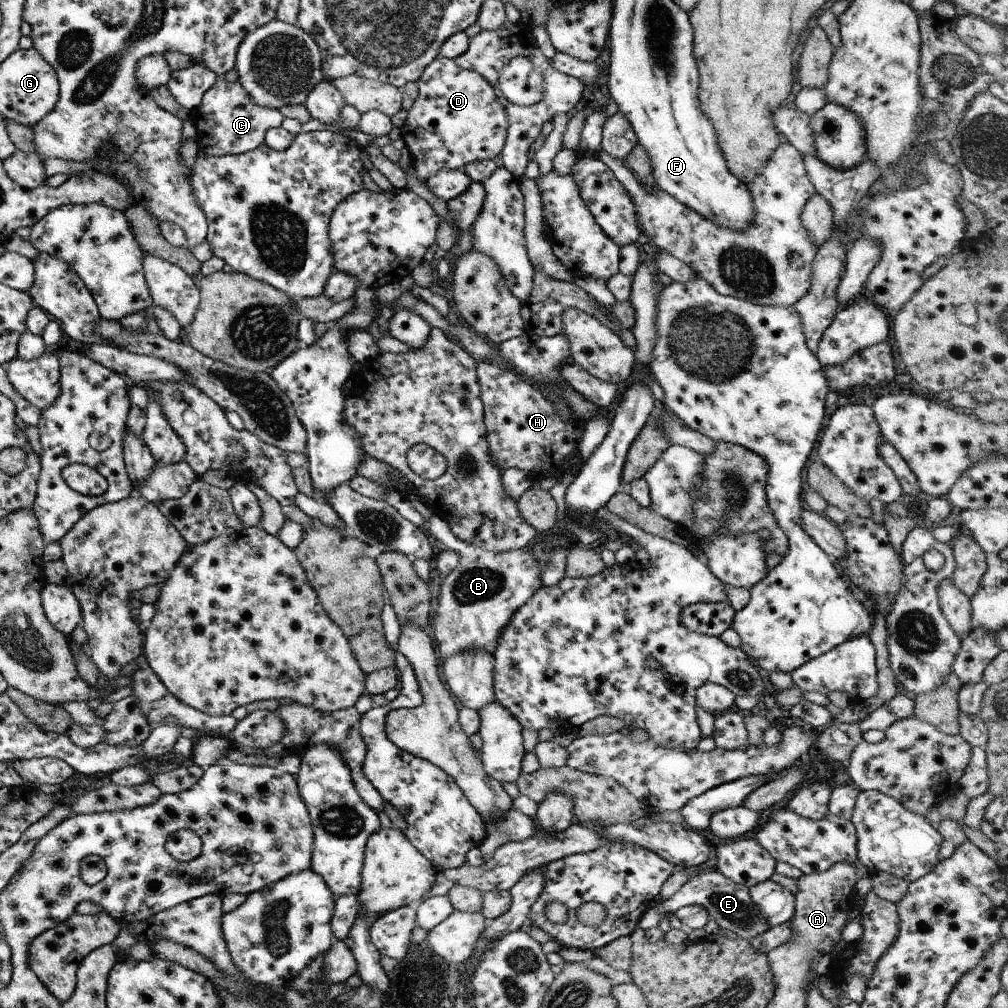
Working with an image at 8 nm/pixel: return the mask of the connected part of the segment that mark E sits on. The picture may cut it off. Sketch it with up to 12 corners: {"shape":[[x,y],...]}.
{"shape":[[715,868],[688,878],[637,921],[702,906],[719,928],[746,941],[768,929],[748,888]]}

